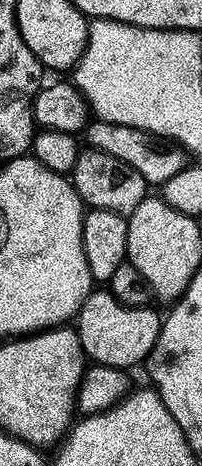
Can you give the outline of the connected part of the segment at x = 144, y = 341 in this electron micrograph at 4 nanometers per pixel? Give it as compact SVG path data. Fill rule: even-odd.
M100 287L88 294L80 312L74 318L74 328L84 348L84 356L89 362L125 371L131 365L147 362L152 348L160 334L161 314L156 314L152 307L126 307Z

